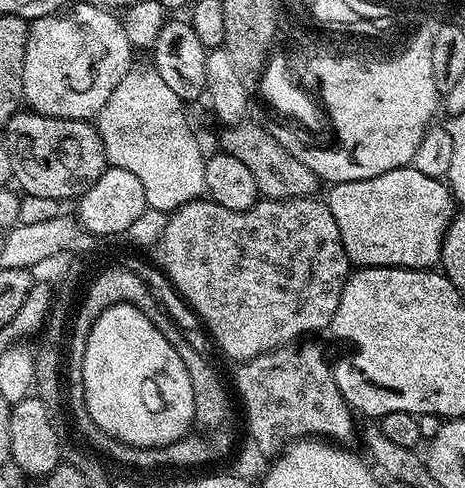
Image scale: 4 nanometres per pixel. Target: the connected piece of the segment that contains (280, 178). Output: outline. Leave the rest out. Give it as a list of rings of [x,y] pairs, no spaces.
[[[247,119],[236,125],[225,126],[221,130],[223,133],[218,137],[219,143],[222,144],[219,145],[221,152],[236,155],[236,159],[240,159],[240,163],[244,163],[244,167],[248,167],[248,171],[252,171],[252,175],[256,179],[256,187],[263,198],[287,201],[297,197],[315,196],[319,192],[317,189],[320,188],[318,176],[312,171],[308,171],[308,167],[304,167],[304,163],[300,163],[300,159],[296,159],[296,155],[292,155],[292,151],[285,149],[268,132],[265,124],[253,125],[252,121]]]

